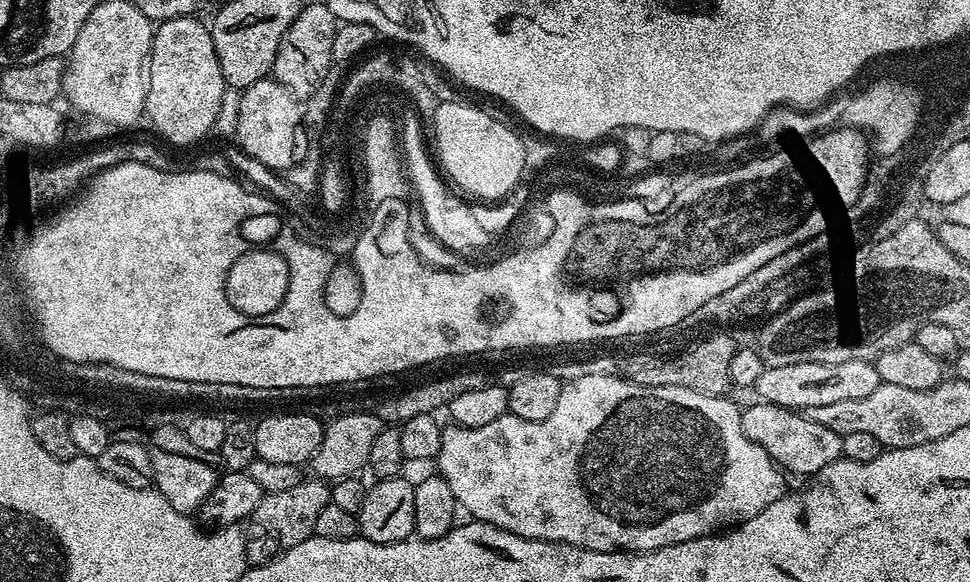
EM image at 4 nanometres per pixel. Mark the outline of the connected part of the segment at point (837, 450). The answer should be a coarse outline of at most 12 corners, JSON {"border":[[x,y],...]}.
{"border":[[755,403],[744,438],[785,473],[811,477],[844,437],[793,409]]}

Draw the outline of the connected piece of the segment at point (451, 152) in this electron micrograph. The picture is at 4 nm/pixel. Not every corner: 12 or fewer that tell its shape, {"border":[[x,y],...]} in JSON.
{"border":[[472,104],[430,123],[443,175],[499,199],[515,181],[515,127]]}

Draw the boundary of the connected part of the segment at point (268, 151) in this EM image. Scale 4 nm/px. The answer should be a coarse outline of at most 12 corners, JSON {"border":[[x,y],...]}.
{"border":[[275,78],[243,89],[235,143],[287,170],[305,147],[302,104]]}

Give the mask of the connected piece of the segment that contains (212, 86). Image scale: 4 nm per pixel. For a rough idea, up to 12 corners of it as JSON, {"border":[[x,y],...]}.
{"border":[[163,21],[147,119],[172,144],[215,129],[226,87],[209,25]]}

